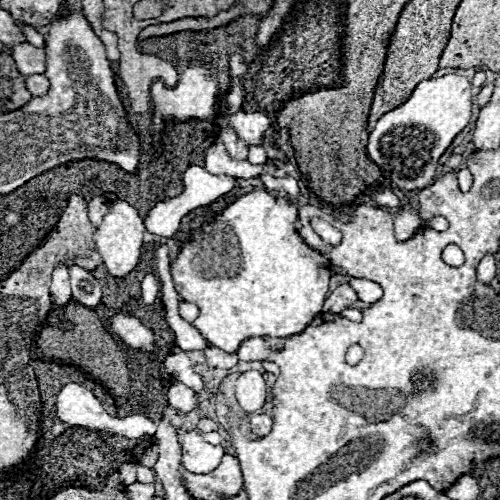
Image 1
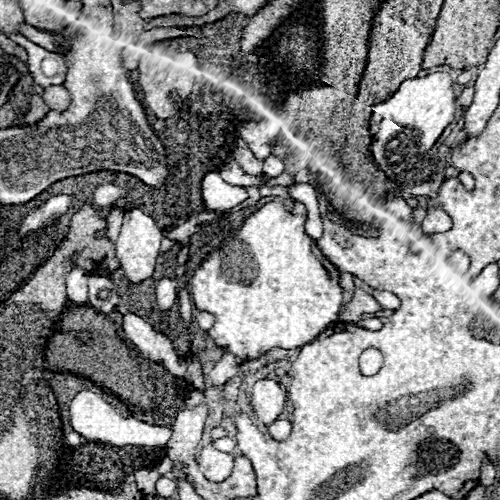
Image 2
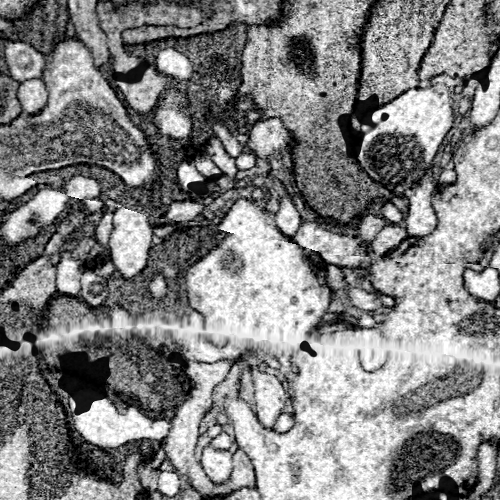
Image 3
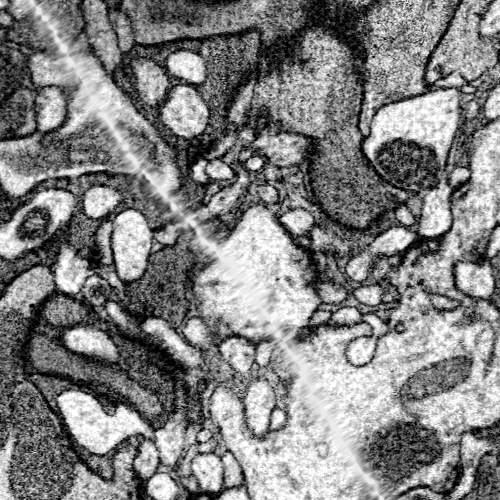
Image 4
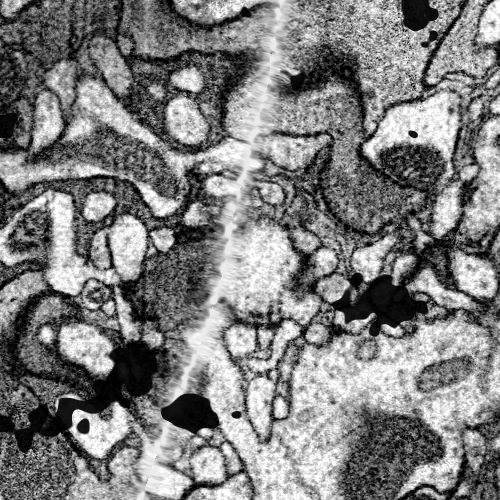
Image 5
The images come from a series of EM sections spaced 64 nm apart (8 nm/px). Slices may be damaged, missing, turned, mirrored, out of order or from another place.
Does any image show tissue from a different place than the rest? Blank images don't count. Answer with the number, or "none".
none

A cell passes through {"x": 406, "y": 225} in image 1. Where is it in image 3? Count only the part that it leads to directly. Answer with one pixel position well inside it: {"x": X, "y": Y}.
{"x": 390, "y": 238}

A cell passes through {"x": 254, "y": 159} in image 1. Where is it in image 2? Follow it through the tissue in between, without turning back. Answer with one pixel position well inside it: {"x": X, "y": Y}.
{"x": 273, "y": 167}

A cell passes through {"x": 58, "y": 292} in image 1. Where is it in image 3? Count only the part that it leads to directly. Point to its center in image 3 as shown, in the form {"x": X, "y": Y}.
{"x": 69, "y": 271}

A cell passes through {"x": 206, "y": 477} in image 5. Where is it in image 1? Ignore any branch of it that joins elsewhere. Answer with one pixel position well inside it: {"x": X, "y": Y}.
{"x": 198, "y": 457}

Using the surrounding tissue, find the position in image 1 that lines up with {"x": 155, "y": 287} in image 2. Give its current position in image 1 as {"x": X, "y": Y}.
{"x": 141, "y": 280}

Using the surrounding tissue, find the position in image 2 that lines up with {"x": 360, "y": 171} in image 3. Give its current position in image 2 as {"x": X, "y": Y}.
{"x": 377, "y": 173}

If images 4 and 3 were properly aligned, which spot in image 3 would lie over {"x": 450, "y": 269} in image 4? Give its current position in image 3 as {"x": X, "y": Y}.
{"x": 456, "y": 275}

